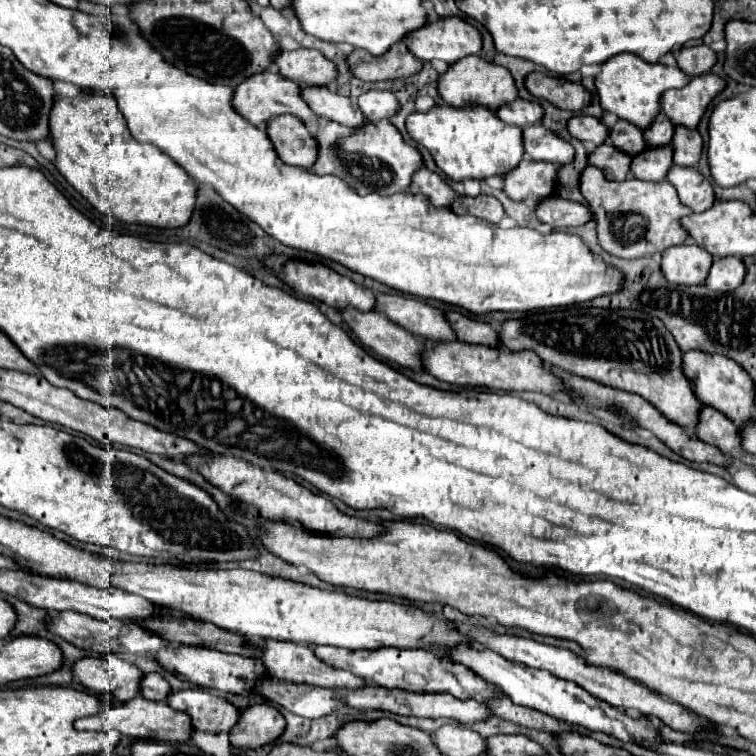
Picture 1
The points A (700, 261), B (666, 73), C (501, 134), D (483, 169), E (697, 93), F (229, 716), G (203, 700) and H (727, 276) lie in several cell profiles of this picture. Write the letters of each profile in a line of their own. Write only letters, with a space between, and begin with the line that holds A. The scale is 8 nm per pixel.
A
B
C D
E
F G
H

